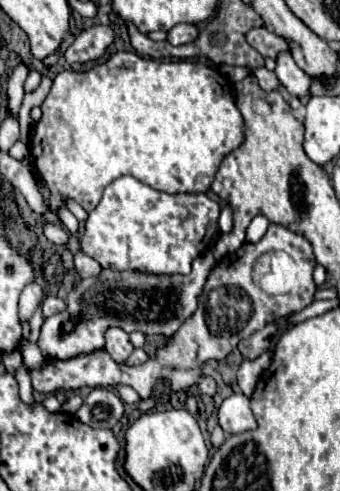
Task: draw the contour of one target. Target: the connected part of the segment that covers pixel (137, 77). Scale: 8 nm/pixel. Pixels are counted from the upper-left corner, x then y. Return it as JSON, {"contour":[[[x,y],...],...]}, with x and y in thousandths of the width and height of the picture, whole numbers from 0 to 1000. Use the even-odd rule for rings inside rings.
{"contour":[[[353,104],[353,108],[329,112],[318,124],[276,132],[265,145],[235,145],[235,149],[182,145],[159,157],[153,181],[124,210],[124,242],[106,255],[106,271],[88,291],[88,316],[94,316],[100,340],[106,340],[106,356],[112,356],[112,389],[124,393],[129,413],[141,422],[171,430],[171,426],[194,422],[194,405],[212,405],[212,409],[235,413],[253,430],[271,430],[294,413],[306,381],[359,356],[388,356],[406,369],[465,385],[465,389],[488,389],[488,393],[524,393],[524,389],[606,393],[629,369],[629,356],[635,356],[653,324],[712,291],[712,259],[718,259],[718,246],[688,210],[682,173],[641,141],[629,141],[594,124],[453,124],[453,120],[418,120],[400,108]]]}

